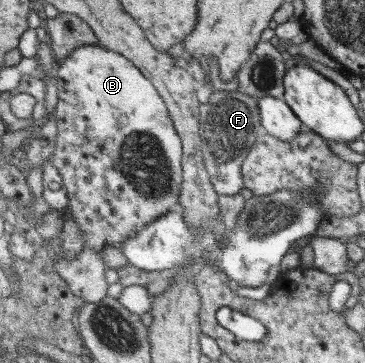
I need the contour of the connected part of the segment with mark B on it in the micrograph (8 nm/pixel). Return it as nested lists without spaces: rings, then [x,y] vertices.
[[[87,44],[78,47],[71,55],[57,61],[54,74],[57,77],[55,82],[57,83],[59,96],[59,103],[55,109],[55,122],[58,130],[54,151],[48,159],[61,172],[64,179],[63,185],[65,185],[65,189],[68,191],[69,203],[67,203],[65,212],[69,211],[71,213],[71,217],[75,219],[75,223],[79,225],[79,229],[81,229],[83,237],[85,237],[83,249],[97,249],[97,251],[102,253],[107,244],[123,252],[123,249],[125,249],[125,241],[129,241],[129,237],[133,237],[139,231],[143,231],[147,227],[147,224],[151,224],[153,221],[159,221],[161,217],[165,217],[165,213],[169,213],[169,209],[173,205],[181,203],[181,186],[184,183],[182,170],[184,147],[181,136],[174,126],[168,105],[165,103],[159,90],[124,54],[108,50],[103,45],[96,46]]]

